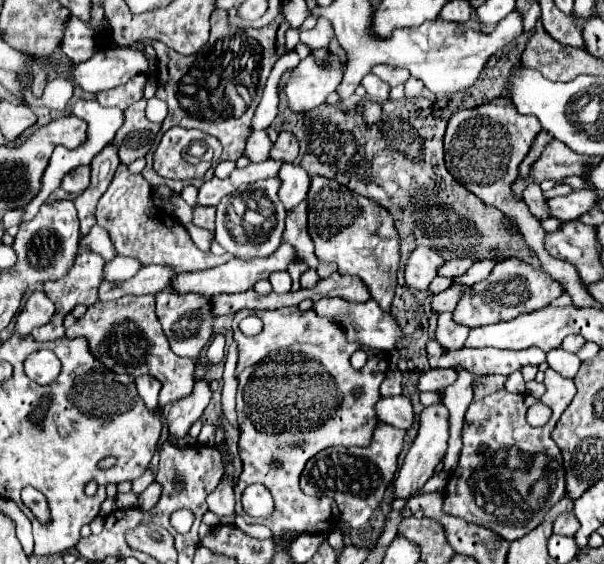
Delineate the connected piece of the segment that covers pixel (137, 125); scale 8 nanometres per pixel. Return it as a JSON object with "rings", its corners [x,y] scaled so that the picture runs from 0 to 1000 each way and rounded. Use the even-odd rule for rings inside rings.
{"rings":[[[233,174],[204,199],[207,216],[187,248],[197,259],[197,280],[207,291],[217,291],[227,280],[240,280],[267,227],[267,220],[243,213],[240,184],[243,177]]]}

